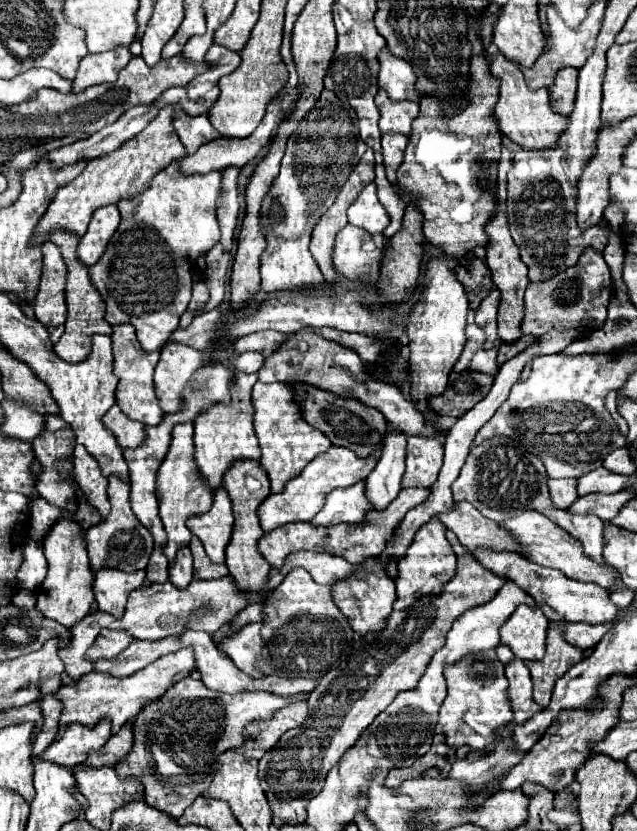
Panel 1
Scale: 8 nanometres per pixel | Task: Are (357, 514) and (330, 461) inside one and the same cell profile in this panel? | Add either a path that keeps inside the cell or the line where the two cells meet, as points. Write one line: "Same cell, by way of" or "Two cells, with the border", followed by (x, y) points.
Two cells, with the border (311, 522), (326, 504), (326, 497), (334, 489), (350, 487), (350, 485), (355, 485), (358, 481), (366, 480)

